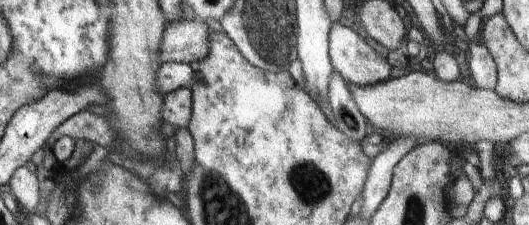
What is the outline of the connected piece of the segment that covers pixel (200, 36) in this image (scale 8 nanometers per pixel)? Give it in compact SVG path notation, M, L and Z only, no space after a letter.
M181 19L178 23L168 23L163 35L161 64L173 62L192 64L209 56L211 30L206 22L196 19Z

